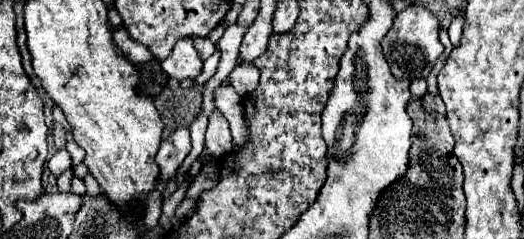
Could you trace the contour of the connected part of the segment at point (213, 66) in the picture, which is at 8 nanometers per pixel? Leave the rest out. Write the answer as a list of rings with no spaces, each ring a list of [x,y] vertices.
[[[217,50],[211,58],[207,58],[205,60],[205,64],[203,64],[203,70],[201,70],[201,74],[195,78],[197,82],[199,82],[199,86],[203,86],[213,74],[215,74],[215,70],[217,70],[217,64],[219,64],[219,60],[221,60],[221,50]]]

